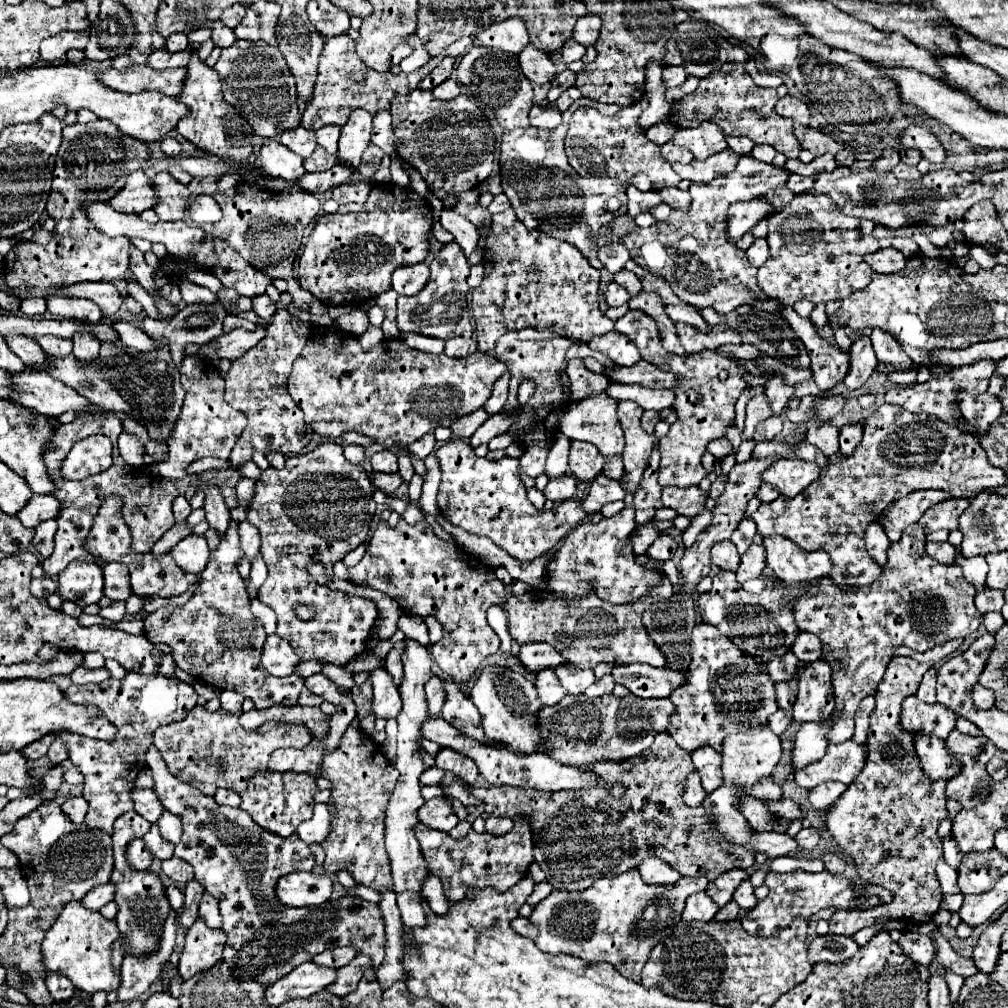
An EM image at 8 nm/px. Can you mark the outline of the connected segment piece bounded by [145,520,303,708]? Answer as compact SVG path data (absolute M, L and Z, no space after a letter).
M231 520L225 540L211 552L207 568L201 572L199 588L193 598L181 608L159 608L145 620L145 636L151 644L167 644L173 652L175 664L197 680L217 688L235 690L253 700L257 708L273 704L297 704L303 688L303 678L275 678L265 672L261 652L265 644L265 628L253 618L249 606L245 580L237 572L237 562L243 550L239 544L239 522Z

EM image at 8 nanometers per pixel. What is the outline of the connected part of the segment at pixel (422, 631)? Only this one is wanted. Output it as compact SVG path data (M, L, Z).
M403 614L399 618L399 630L403 630L403 634L415 642L423 642L423 646L429 646L429 632L427 626L423 622L421 616L413 616L413 614Z

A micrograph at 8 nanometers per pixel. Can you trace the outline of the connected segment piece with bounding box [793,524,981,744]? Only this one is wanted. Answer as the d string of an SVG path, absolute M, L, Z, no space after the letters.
M913 524L905 528L901 534L901 540L891 544L887 550L887 566L883 568L883 574L873 584L853 590L853 592L841 592L835 588L835 584L827 584L823 580L821 586L811 588L803 596L795 600L795 620L801 632L809 632L821 638L823 642L823 660L833 668L833 688L835 688L835 712L831 722L831 730L827 734L829 744L839 744L845 740L851 740L853 736L853 716L859 708L859 702L865 696L873 696L877 692L877 684L881 682L887 665L895 656L894 649L906 646L917 652L925 652L937 644L943 644L953 638L965 638L973 634L979 624L981 616L977 608L973 608L973 598L977 594L975 586L969 584L963 576L963 570L955 566L941 566L937 560L927 556L925 552L925 532L919 524Z

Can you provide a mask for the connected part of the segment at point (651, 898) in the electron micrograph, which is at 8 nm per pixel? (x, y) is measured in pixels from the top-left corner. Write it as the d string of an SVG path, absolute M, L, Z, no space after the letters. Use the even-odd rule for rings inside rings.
M635 868L615 878L601 878L583 892L553 890L529 916L539 930L535 944L549 954L563 952L589 962L607 962L623 976L639 982L641 968L649 960L653 946L681 920L685 900L705 888L707 880L703 876L681 878L669 886L649 886Z

